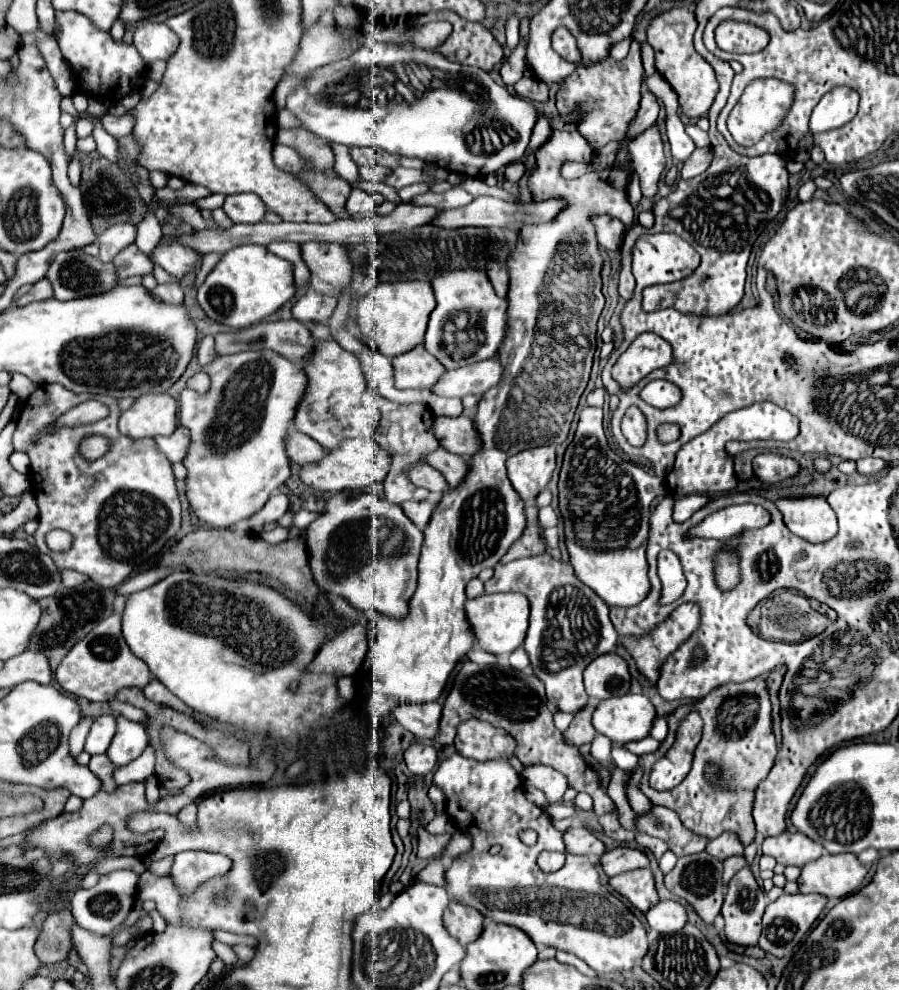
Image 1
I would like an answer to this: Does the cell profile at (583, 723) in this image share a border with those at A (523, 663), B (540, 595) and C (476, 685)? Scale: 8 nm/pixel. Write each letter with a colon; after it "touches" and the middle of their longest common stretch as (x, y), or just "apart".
A: apart
B: touches (583, 708)
C: touches (569, 743)

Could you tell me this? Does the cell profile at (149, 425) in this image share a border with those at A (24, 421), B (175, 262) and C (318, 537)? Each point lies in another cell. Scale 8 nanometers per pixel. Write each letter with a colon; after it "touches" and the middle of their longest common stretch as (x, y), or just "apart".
A: touches (129, 436)
B: apart
C: apart

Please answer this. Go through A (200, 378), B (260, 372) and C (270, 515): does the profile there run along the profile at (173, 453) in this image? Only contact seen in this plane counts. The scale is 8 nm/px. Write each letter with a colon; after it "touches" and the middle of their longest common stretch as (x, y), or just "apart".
A: apart
B: touches (190, 439)
C: apart

